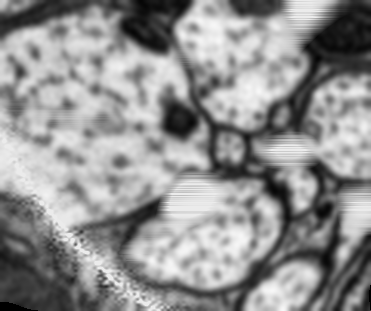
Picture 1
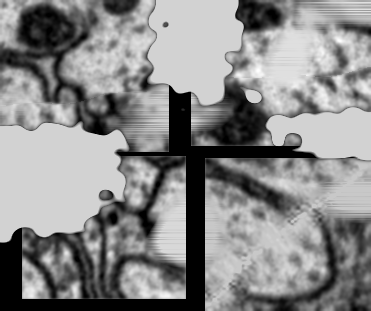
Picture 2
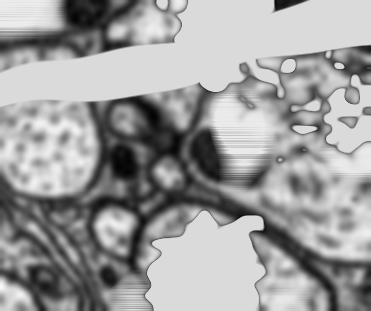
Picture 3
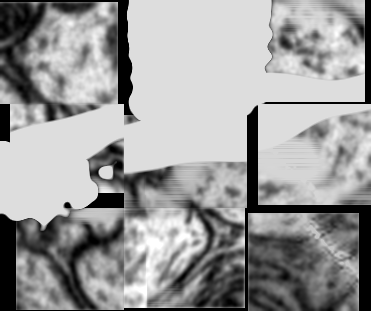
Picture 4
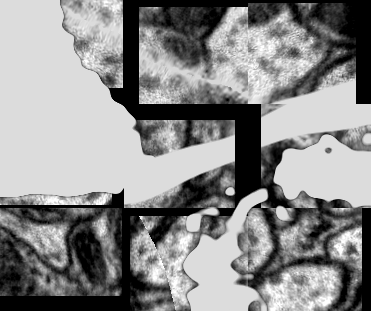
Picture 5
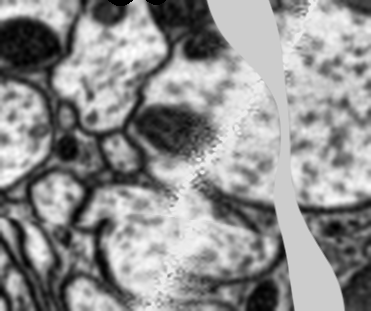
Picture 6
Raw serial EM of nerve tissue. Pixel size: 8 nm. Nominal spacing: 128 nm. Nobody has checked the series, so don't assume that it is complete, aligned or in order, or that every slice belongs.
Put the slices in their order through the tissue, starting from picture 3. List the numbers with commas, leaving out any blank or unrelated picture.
3, 2, 6, 1, 5, 4

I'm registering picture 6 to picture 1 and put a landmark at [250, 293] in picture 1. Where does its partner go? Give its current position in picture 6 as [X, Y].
[103, 294]

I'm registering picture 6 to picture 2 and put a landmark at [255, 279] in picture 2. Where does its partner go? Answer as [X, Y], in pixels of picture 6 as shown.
[233, 272]

